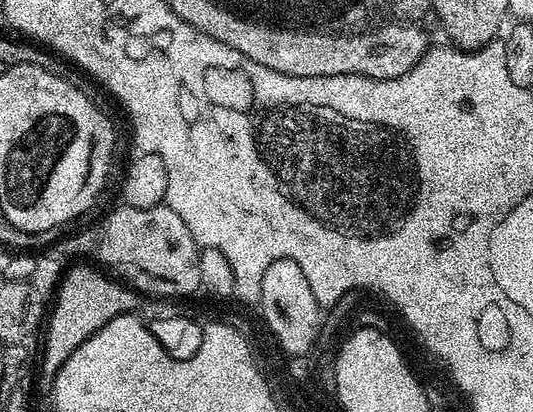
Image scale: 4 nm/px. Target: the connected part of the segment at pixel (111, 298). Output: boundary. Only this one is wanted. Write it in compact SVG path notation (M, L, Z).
M77 263L72 266L60 278L59 284L56 286L55 294L57 298L51 301L51 312L47 317L47 324L43 329L43 349L45 345L45 354L41 357L41 378L37 381L37 389L45 395L52 394L53 384L57 378L57 373L63 367L63 363L67 363L67 359L72 355L78 347L83 344L91 335L95 335L95 331L99 331L111 319L128 314L129 309L133 305L133 293L125 285L120 285L117 281L112 281L105 273L100 273L97 269L92 269L92 264Z

